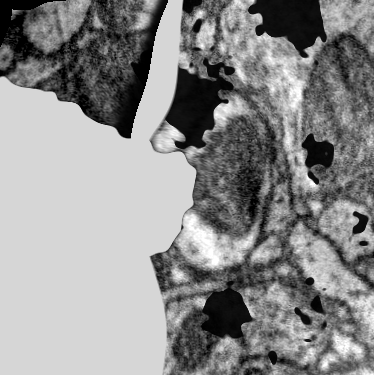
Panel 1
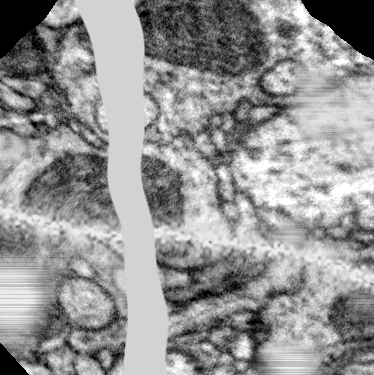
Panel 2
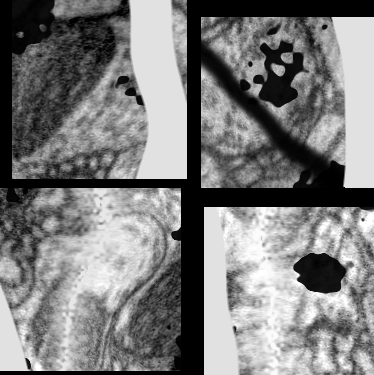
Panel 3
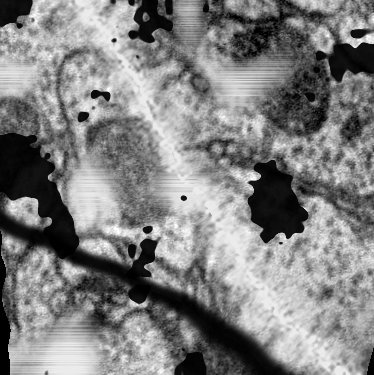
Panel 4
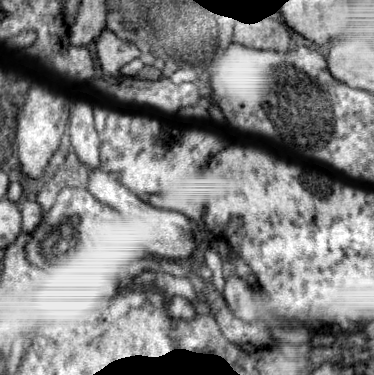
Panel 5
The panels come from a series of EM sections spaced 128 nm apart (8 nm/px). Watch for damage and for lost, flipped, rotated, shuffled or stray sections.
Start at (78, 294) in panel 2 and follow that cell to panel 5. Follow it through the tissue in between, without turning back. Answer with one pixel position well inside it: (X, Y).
(43, 121)

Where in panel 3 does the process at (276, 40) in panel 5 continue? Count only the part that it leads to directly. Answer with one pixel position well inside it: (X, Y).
(90, 2)

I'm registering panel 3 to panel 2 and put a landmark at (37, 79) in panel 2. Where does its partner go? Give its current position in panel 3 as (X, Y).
(24, 201)

